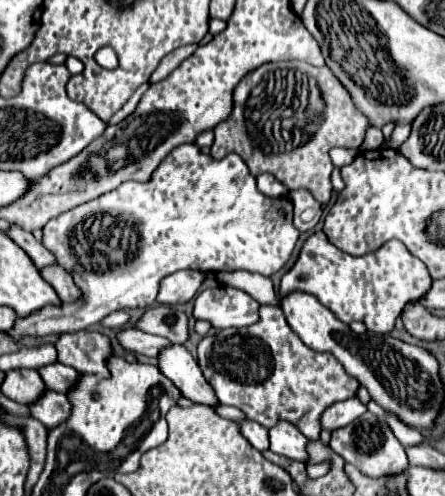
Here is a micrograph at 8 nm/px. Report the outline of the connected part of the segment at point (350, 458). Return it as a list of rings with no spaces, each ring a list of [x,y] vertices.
[[[369,410],[359,416],[355,422],[337,428],[331,432],[331,442],[329,446],[349,464],[355,464],[357,468],[361,468],[361,472],[369,474],[369,476],[385,476],[385,474],[393,474],[393,472],[403,472],[409,468],[407,462],[407,454],[405,448],[401,446],[401,442],[393,436],[391,428],[385,424],[385,418],[379,418],[375,414],[371,414]]]

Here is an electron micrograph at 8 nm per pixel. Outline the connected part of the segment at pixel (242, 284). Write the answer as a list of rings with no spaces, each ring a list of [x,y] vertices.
[[[217,272],[217,282],[223,286],[233,286],[247,292],[259,304],[277,304],[279,298],[273,292],[273,284],[265,276],[257,276],[251,272]]]

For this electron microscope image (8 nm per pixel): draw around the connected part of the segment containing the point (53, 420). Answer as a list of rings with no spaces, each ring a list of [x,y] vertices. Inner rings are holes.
[[[45,390],[37,402],[29,404],[29,412],[33,418],[45,424],[45,428],[53,428],[61,424],[65,416],[69,416],[71,408],[69,408],[69,400],[65,394],[59,394],[55,390]]]

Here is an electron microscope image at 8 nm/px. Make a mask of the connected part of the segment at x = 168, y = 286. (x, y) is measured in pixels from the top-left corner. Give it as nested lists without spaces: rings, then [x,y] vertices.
[[[199,270],[175,272],[173,276],[167,276],[165,280],[161,280],[157,302],[167,306],[189,302],[201,288],[203,280],[205,280],[205,272],[199,272]]]

